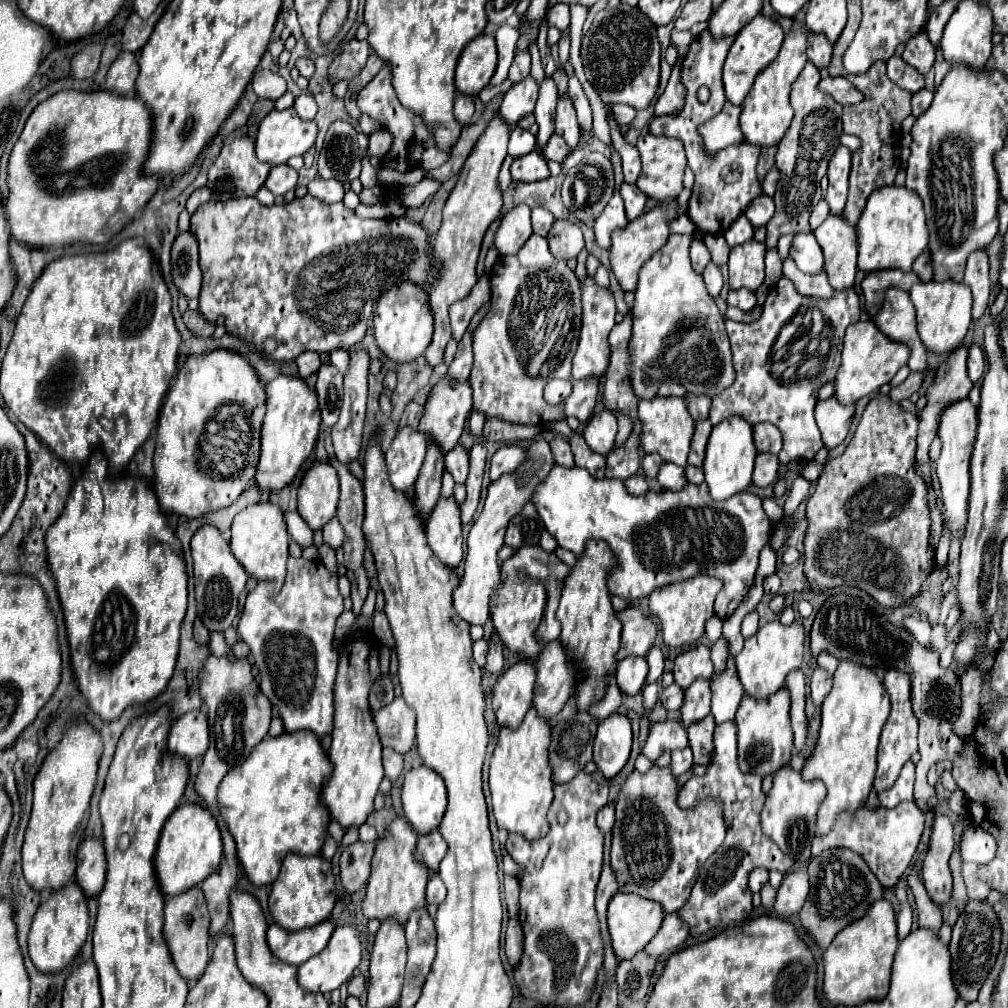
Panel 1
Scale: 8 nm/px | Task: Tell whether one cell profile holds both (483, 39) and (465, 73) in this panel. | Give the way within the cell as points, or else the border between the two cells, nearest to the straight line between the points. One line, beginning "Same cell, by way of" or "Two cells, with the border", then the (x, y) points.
Same cell, by way of (471, 56)

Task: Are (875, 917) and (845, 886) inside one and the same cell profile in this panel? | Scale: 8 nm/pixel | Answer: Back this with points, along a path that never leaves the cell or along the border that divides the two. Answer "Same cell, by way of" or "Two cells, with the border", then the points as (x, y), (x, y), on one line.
Two cells, with the border (824, 949), (832, 944), (834, 938), (843, 929), (857, 922), (862, 916), (865, 916), (874, 902), (884, 897)

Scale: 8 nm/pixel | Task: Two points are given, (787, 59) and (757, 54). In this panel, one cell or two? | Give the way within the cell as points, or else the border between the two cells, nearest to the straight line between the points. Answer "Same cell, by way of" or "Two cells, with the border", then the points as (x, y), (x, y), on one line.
Two cells, with the border (741, 107), (745, 102), (746, 96), (750, 93), (758, 74), (761, 74), (762, 70), (769, 69), (778, 57), (785, 40), (785, 35)

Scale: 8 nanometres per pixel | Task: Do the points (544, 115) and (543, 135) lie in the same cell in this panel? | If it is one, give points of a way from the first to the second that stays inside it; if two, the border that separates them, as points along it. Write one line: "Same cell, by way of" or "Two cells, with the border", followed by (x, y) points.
Same cell, by way of (545, 125)

